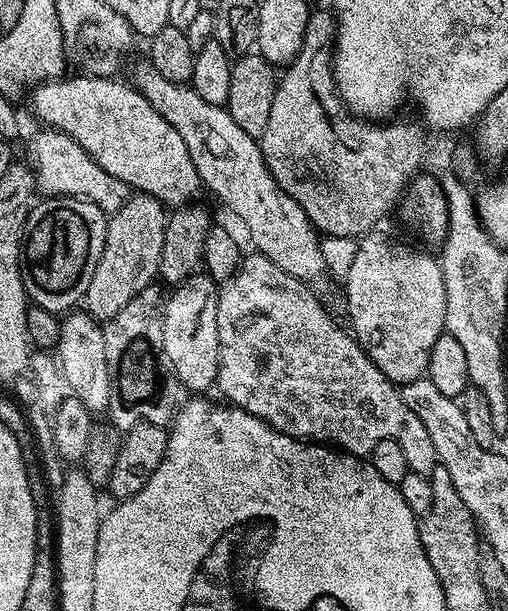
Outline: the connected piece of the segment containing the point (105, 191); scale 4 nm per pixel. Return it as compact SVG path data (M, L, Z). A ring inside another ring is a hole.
M40 128L40 131L29 140L28 150L36 157L34 170L41 195L53 198L86 198L89 202L98 204L98 208L105 216L116 214L128 203L129 186L118 180L118 176L110 176L110 172L106 172L106 168L99 166L86 152L86 148L82 148L82 144L78 144L61 130Z

